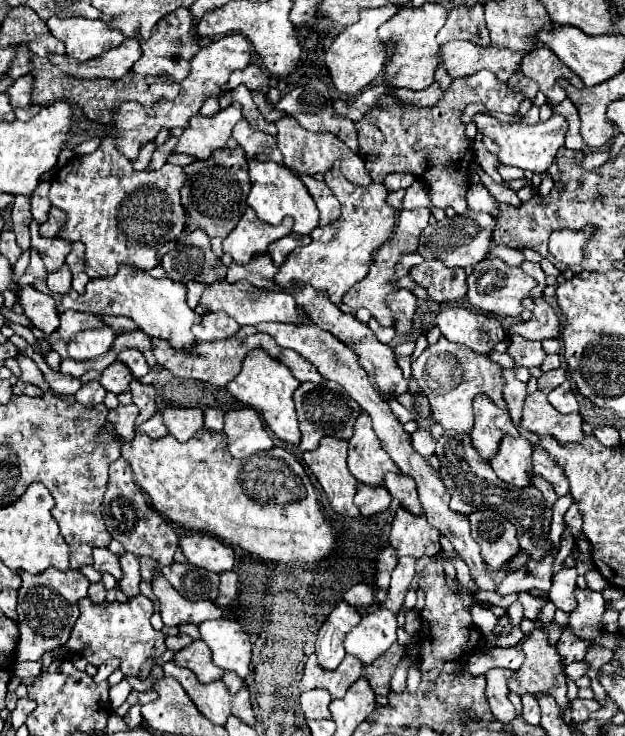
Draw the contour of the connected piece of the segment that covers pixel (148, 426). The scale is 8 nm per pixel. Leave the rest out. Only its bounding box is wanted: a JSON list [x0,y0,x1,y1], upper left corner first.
[137,413,169,439]

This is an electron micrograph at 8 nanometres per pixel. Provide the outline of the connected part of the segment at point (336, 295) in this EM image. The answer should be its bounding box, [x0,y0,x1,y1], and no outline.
[275,163,395,305]

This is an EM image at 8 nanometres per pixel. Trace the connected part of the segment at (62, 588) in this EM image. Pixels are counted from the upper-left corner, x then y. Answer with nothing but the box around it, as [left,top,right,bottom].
[17,569,89,661]

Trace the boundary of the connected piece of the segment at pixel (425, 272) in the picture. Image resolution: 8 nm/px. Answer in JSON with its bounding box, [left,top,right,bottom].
[411,259,467,303]

